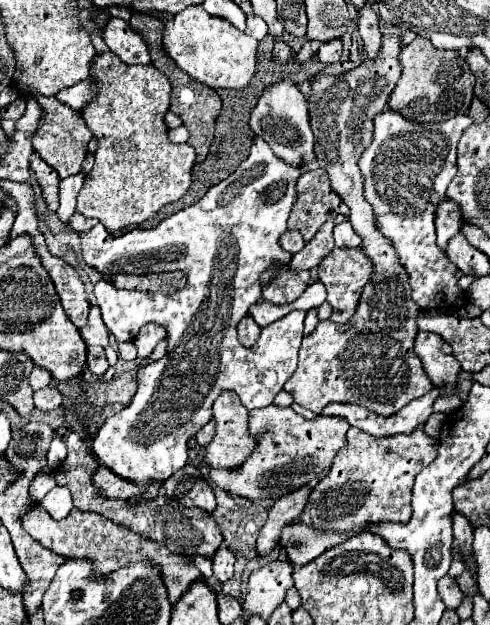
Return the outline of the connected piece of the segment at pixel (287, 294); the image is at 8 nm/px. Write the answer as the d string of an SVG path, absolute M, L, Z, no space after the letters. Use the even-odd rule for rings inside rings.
M280 263L270 265L268 273L260 275L262 299L276 305L292 303L294 299L298 299L308 287L308 279L310 279L310 271L296 273L290 269L290 265L280 265ZM268 273L278 273L278 275L268 283Z

